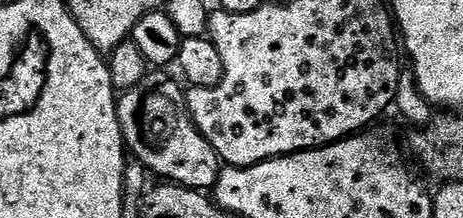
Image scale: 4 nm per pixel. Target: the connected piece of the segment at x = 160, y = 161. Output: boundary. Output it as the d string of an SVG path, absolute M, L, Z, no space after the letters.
M149 72L140 85L127 90L119 98L116 113L120 116L125 146L149 174L157 173L160 176L157 178L165 182L185 185L187 189L215 190L222 172L221 154L200 134L188 116L185 86L180 86L164 73L167 72Z

